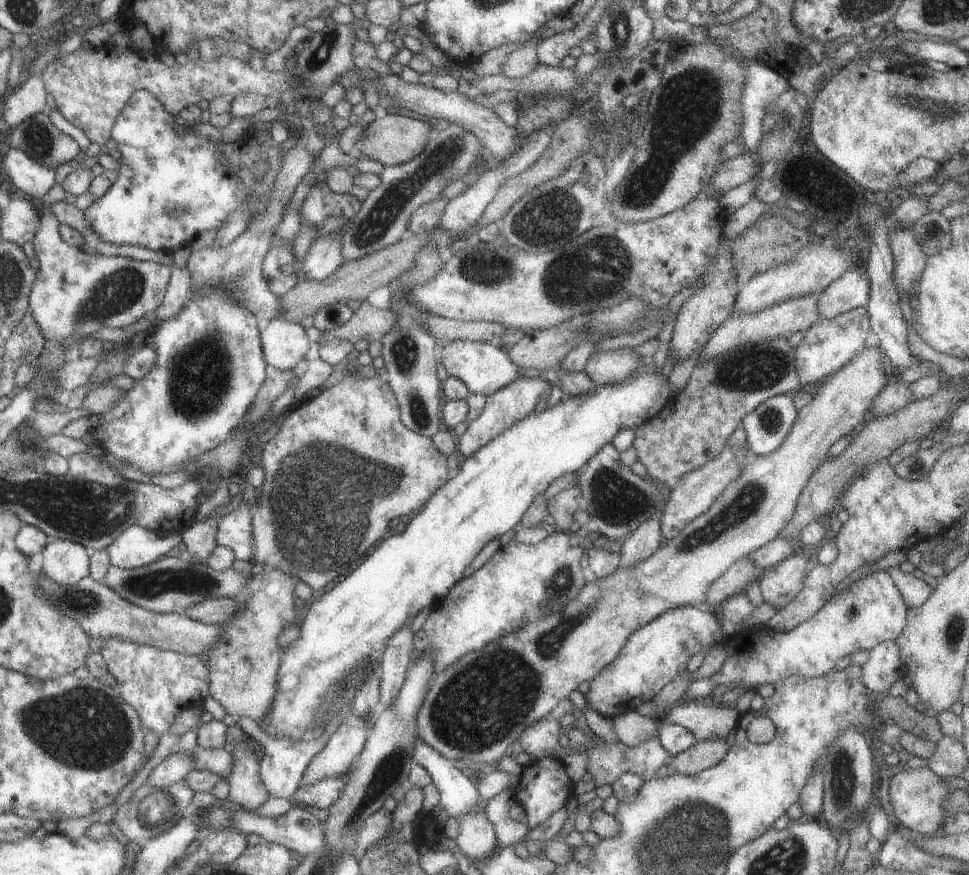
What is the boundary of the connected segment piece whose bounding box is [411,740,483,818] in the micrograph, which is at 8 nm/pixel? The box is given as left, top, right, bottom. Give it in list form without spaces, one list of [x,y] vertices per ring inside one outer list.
[[[415,742],[411,752],[413,764],[423,766],[431,774],[431,784],[439,792],[439,804],[445,808],[447,816],[457,818],[459,814],[467,814],[477,804],[481,804],[481,796],[477,794],[471,778],[463,776],[461,770],[453,766],[453,760],[443,758],[437,750],[429,748],[423,742]]]

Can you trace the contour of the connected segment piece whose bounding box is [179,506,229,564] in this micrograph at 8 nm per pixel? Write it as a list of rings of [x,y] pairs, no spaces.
[[[221,506],[217,508],[209,518],[205,518],[199,524],[191,524],[187,526],[179,536],[181,536],[181,544],[185,544],[187,554],[191,560],[205,564],[207,556],[217,548],[215,542],[215,534],[217,534],[217,522],[219,518],[223,518],[223,514],[229,512],[229,506]]]

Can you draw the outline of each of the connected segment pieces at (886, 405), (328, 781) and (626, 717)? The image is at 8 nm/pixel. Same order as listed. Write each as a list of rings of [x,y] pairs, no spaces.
[[[905,382],[885,384],[883,390],[877,394],[877,398],[871,402],[871,410],[873,410],[875,418],[889,416],[889,414],[905,408],[913,398],[915,398],[913,390]]]
[[[325,778],[311,786],[299,786],[287,800],[291,806],[315,806],[329,808],[335,800],[339,800],[345,788],[345,778]]]
[[[621,712],[617,718],[611,720],[615,738],[625,746],[637,746],[647,738],[653,738],[659,730],[657,718],[639,716],[639,712]]]

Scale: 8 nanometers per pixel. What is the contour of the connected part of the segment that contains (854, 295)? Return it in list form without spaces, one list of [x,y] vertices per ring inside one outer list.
[[[851,266],[841,274],[837,280],[833,280],[817,300],[817,310],[821,320],[831,320],[839,314],[845,314],[853,308],[865,308],[869,300],[869,276],[867,270],[863,272],[859,266]]]

